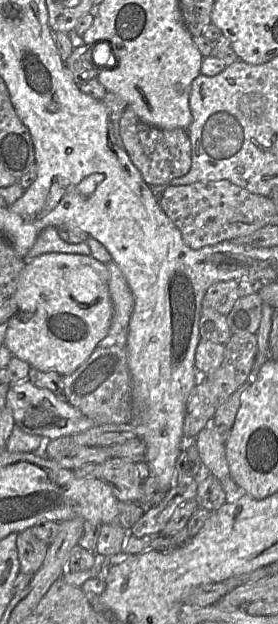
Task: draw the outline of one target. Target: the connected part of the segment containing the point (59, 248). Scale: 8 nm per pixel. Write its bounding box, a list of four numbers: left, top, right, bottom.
[22,227,91,264]

